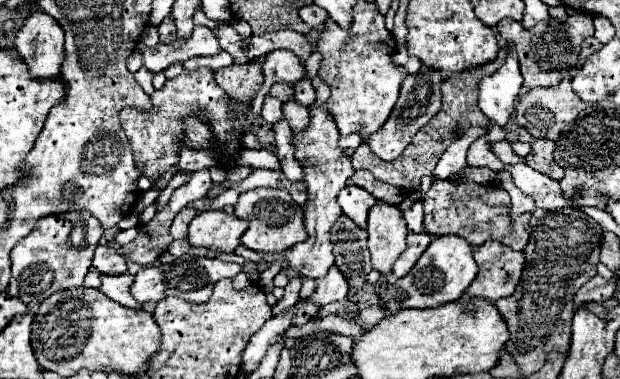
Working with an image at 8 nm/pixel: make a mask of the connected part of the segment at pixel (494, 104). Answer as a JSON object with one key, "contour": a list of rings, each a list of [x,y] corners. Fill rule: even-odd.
{"contour":[[[507,46],[505,64],[493,76],[483,78],[479,86],[479,108],[493,126],[505,128],[509,124],[521,84],[523,78],[519,72],[515,48]]]}

